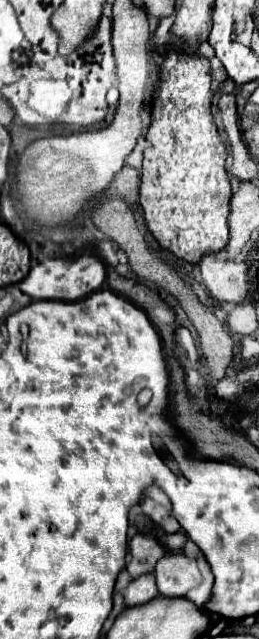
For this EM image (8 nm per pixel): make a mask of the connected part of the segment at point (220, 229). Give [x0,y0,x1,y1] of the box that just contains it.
[140,52,230,264]

